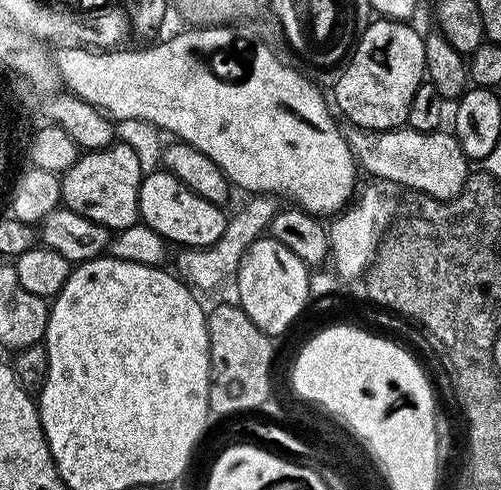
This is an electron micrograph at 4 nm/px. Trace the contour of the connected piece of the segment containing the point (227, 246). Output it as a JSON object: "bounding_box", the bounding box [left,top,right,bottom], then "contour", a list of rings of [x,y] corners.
{"bounding_box":[177,193,281,290],"contour":[[[256,193],[249,198],[249,202],[241,209],[239,209],[233,216],[226,221],[223,234],[215,244],[207,248],[190,248],[182,249],[182,252],[177,258],[178,273],[196,289],[211,290],[217,287],[223,280],[229,279],[236,273],[238,266],[241,264],[242,258],[245,256],[247,249],[272,225],[273,218],[281,209],[280,199],[272,193]]]}

